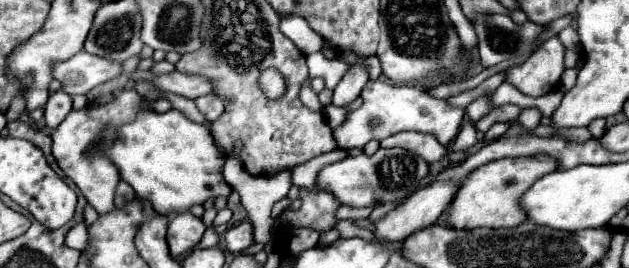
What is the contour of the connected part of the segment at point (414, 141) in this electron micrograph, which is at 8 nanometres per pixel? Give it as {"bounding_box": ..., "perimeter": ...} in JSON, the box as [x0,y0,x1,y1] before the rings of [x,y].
{"bounding_box":[380,132,446,164],"perimeter":[[[398,132],[396,136],[382,140],[380,144],[384,148],[392,148],[392,146],[406,148],[406,150],[418,154],[420,158],[424,158],[428,164],[446,156],[446,146],[442,146],[434,136],[422,134],[422,132]]]}

